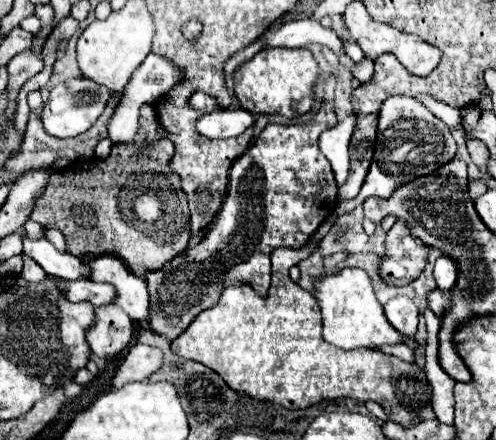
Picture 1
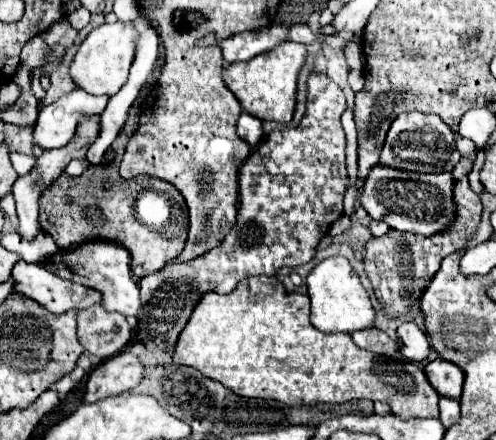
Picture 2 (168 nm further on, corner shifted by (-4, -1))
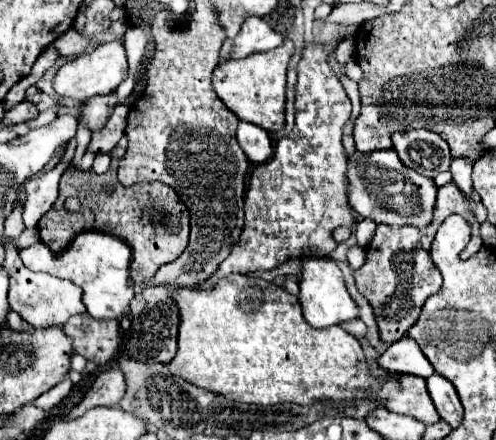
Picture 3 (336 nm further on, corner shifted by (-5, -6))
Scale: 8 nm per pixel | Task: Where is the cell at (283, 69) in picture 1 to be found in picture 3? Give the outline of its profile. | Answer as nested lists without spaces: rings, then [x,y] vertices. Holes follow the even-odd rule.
[[[285,41],[281,47],[251,53],[245,59],[221,61],[213,71],[213,89],[219,99],[235,113],[241,121],[255,123],[267,131],[281,131],[285,127],[285,91],[287,91],[287,65],[295,47]]]

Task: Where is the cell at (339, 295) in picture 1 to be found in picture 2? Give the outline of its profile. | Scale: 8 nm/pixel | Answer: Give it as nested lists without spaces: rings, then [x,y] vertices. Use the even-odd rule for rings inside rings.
[[[330,256],[314,266],[314,270],[306,278],[308,296],[312,300],[310,322],[320,332],[346,332],[352,334],[356,330],[364,330],[374,326],[374,308],[366,290],[360,284],[360,278],[352,270],[350,262],[344,256]]]

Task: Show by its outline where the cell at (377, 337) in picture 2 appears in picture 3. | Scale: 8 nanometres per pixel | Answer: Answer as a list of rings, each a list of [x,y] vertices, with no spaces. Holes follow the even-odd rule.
[[[355,319],[355,321],[345,321],[345,323],[341,323],[341,327],[347,331],[347,333],[351,333],[355,339],[365,339],[365,335],[367,335],[367,327],[365,327],[365,323],[361,321],[361,319]]]

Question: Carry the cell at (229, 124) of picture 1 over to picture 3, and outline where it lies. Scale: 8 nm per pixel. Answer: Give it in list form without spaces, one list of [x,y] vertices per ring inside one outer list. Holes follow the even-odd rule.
[[[239,121],[237,141],[251,163],[263,163],[269,155],[273,155],[273,145],[267,131],[253,123]]]

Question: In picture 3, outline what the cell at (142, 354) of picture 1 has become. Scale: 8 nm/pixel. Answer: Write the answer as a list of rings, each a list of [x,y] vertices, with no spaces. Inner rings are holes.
[[[111,367],[107,371],[101,371],[97,379],[93,381],[91,389],[87,391],[87,395],[83,397],[83,401],[69,413],[69,419],[81,417],[85,411],[97,405],[115,407],[125,395],[125,385],[127,383],[125,383],[125,375],[121,373],[121,369]]]

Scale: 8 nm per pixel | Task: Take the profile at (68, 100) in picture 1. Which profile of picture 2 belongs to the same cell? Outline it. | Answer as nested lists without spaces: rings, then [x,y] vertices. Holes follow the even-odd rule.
[[[80,88],[64,94],[60,100],[40,110],[32,132],[32,146],[40,146],[42,150],[66,146],[74,136],[78,120],[82,116],[102,114],[106,104],[108,96],[92,96]]]

